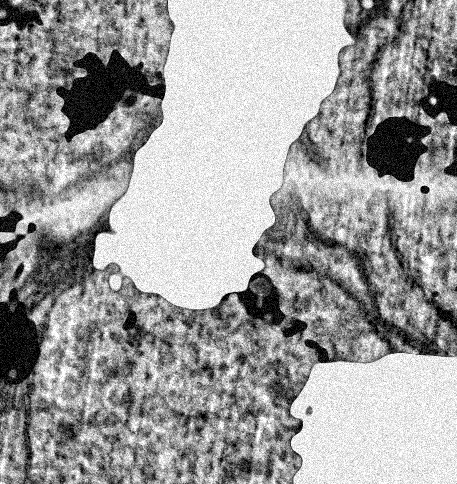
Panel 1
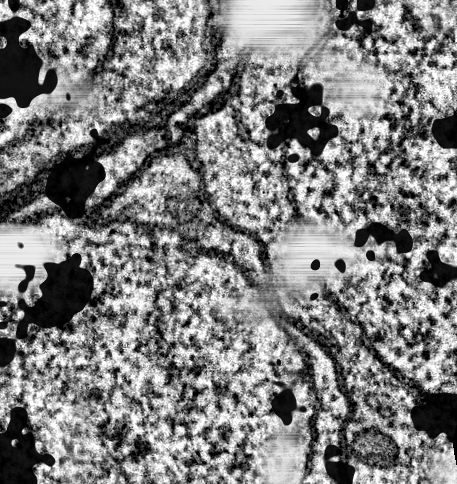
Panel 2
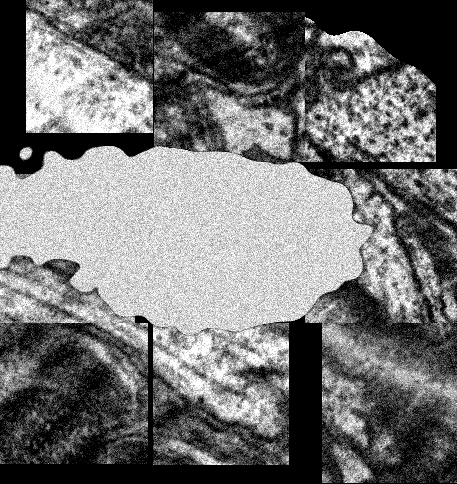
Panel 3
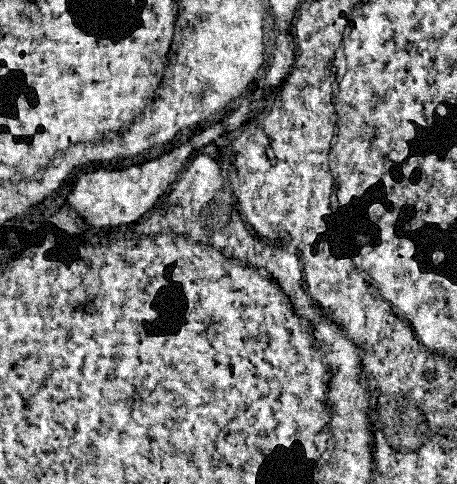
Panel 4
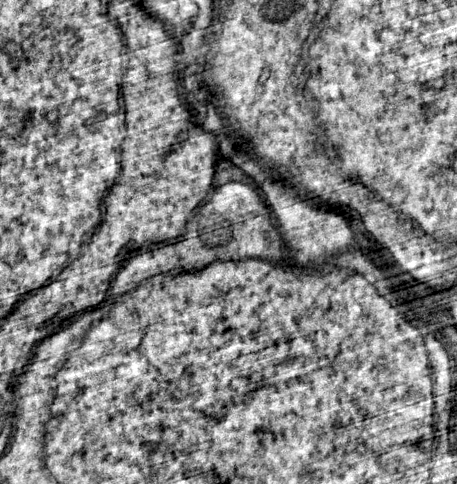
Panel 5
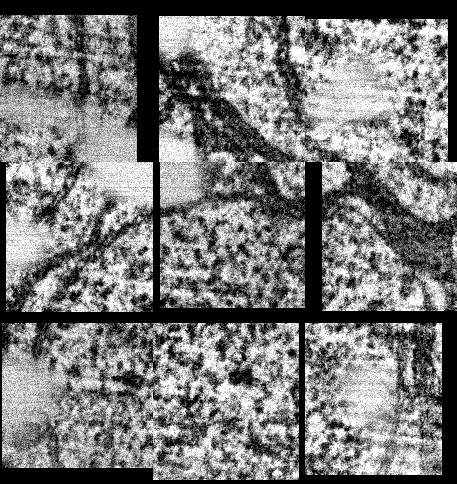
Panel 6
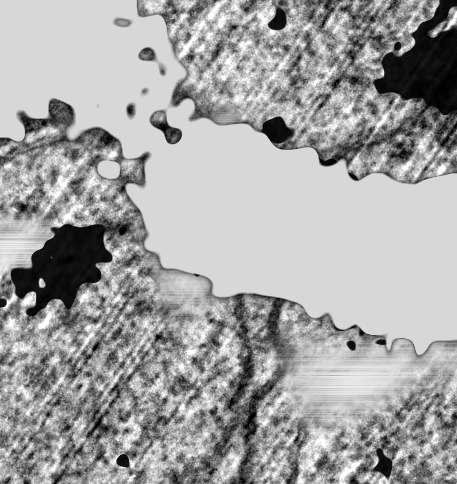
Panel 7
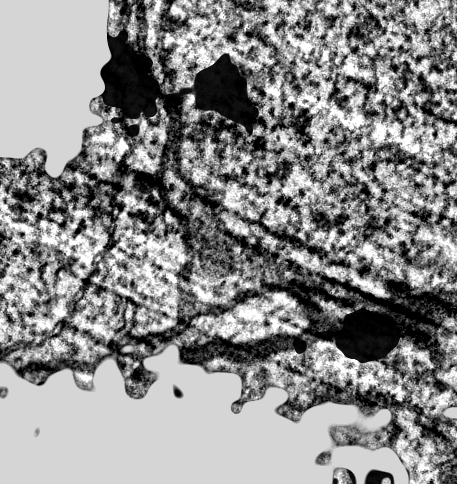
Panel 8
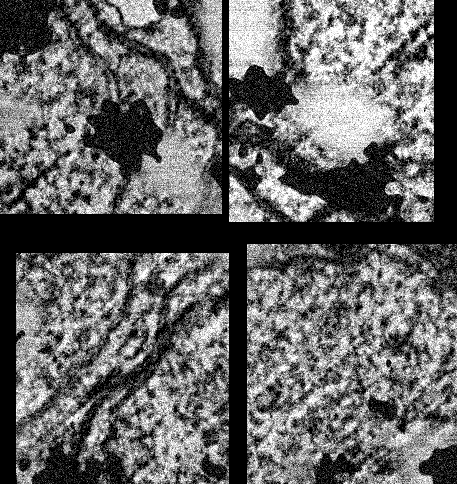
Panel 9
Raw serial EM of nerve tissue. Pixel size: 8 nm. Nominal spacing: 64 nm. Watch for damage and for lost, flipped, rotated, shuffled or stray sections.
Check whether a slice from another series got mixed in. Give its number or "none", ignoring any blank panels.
3

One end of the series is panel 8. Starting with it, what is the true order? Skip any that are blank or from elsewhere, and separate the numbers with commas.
8, 9, 2, 1, 5, 6, 7, 4

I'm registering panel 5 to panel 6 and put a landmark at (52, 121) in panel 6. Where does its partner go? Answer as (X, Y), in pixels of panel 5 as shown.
(89, 155)

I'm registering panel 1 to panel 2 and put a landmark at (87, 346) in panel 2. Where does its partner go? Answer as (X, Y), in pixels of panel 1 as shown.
(190, 368)

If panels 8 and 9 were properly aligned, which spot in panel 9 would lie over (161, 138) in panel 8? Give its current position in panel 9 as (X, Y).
(151, 334)

